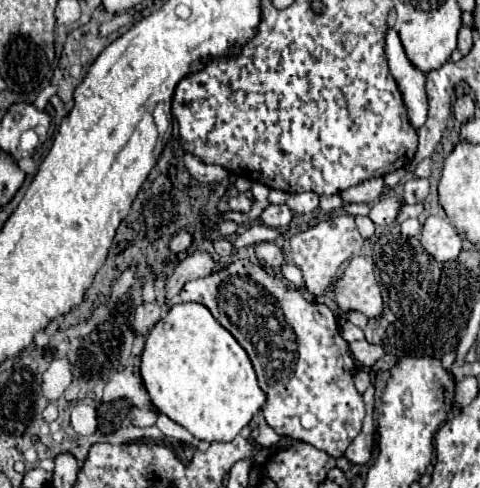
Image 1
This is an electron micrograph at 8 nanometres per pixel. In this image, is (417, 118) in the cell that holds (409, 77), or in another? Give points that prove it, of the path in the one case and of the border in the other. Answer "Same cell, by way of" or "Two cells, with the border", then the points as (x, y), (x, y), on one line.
Same cell, by way of (413, 98)

